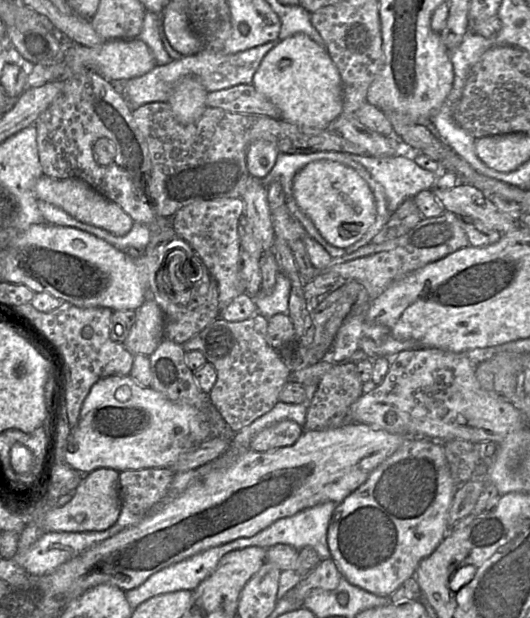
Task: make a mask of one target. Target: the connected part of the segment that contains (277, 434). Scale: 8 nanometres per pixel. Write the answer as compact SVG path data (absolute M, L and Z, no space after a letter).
M283 420L257 433L251 440L250 448L257 452L265 452L288 447L295 444L303 432L303 427L298 423Z

